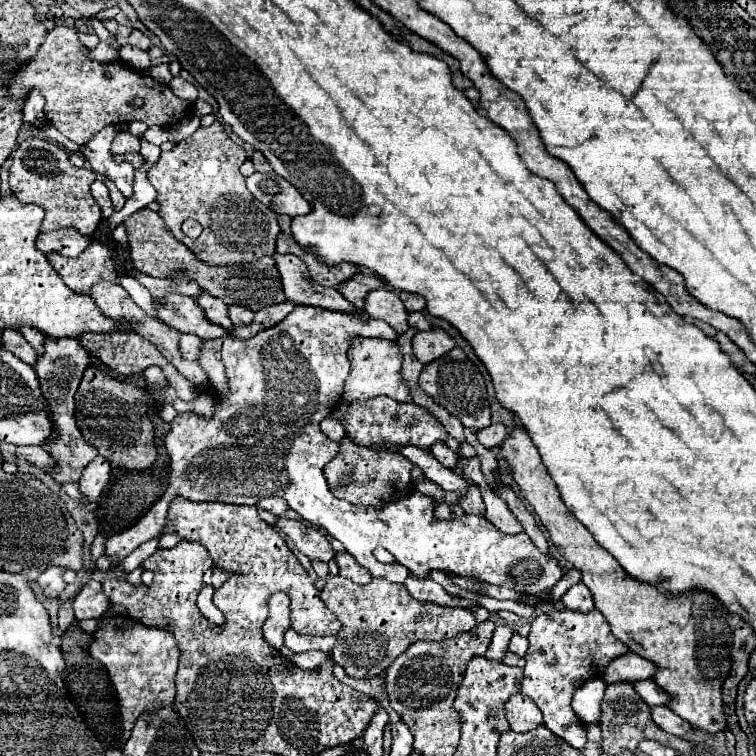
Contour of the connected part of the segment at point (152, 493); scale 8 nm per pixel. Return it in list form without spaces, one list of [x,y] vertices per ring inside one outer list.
[[[296,305],[294,311],[288,317],[284,317],[284,321],[280,321],[270,329],[260,331],[252,339],[242,341],[226,337],[226,341],[230,339],[230,343],[222,345],[222,361],[226,367],[228,395],[220,395],[216,411],[210,419],[204,419],[202,415],[196,415],[192,411],[174,417],[174,421],[170,423],[170,431],[164,437],[164,447],[168,453],[168,469],[164,473],[148,473],[148,471],[136,473],[112,469],[114,477],[108,481],[102,499],[98,499],[94,509],[94,515],[100,523],[100,531],[106,535],[104,555],[112,563],[120,563],[140,543],[146,543],[152,537],[162,535],[164,525],[160,525],[162,523],[160,519],[166,519],[168,505],[176,495],[182,495],[190,501],[222,501],[234,505],[256,505],[256,499],[276,495],[284,497],[288,507],[294,509],[302,519],[306,519],[316,527],[326,529],[334,539],[338,539],[344,545],[344,549],[360,565],[364,549],[372,553],[376,547],[384,547],[398,559],[398,563],[408,567],[410,575],[416,579],[426,579],[432,569],[438,569],[460,577],[472,577],[478,579],[480,583],[502,585],[520,593],[544,593],[550,587],[554,587],[564,575],[560,565],[552,555],[540,553],[526,533],[504,535],[488,519],[476,515],[438,519],[434,515],[436,503],[418,491],[382,509],[352,505],[348,501],[336,499],[330,493],[322,469],[330,459],[336,457],[340,445],[330,441],[320,431],[318,423],[332,413],[334,405],[342,397],[344,381],[350,369],[348,349],[350,341],[356,337],[380,337],[396,341],[398,333],[386,321],[368,319],[366,323],[362,323],[356,315],[312,309],[310,305]]]

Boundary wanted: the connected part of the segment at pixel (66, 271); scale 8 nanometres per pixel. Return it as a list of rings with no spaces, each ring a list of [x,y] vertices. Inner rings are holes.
[[[92,241],[84,253],[80,253],[80,257],[70,259],[52,253],[48,261],[74,293],[88,293],[90,287],[102,279],[118,281],[110,249],[98,241]]]

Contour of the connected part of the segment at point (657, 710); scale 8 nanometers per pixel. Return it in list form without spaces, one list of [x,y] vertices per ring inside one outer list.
[[[664,705],[652,707],[652,721],[656,721],[656,725],[662,731],[666,731],[670,735],[676,735],[676,737],[682,737],[688,731],[692,731],[692,727],[684,719],[680,719],[672,709],[668,709]]]

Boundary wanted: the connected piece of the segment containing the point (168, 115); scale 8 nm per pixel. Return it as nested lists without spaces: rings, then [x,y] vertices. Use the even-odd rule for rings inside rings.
[[[56,25],[52,31],[48,31],[36,59],[22,65],[10,83],[10,95],[18,99],[24,99],[32,89],[38,89],[46,99],[46,121],[78,145],[84,145],[106,125],[138,119],[148,127],[166,127],[178,123],[186,113],[192,111],[192,101],[176,97],[168,85],[154,81],[150,75],[128,69],[122,61],[98,63],[86,57],[78,31],[66,25]],[[138,95],[144,99],[144,107],[140,109],[128,103],[130,97]]]

